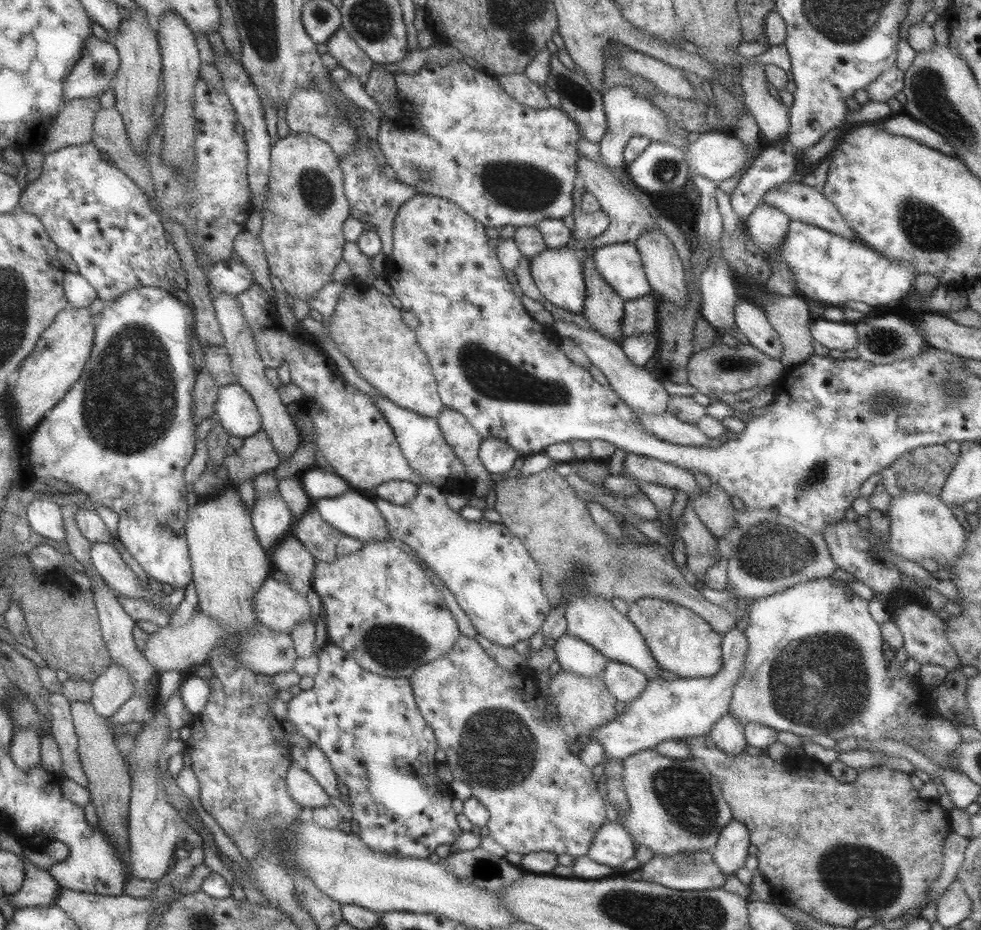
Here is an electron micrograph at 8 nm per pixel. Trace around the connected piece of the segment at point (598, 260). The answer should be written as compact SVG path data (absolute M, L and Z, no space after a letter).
M617 242L594 251L595 269L624 300L646 296L653 291L635 243Z

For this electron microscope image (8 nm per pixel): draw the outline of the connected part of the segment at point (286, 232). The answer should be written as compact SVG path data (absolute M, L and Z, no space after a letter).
M290 133L286 138L279 139L277 143L271 148L271 163L272 168L269 176L269 185L267 188L267 199L263 208L260 210L263 220L262 232L258 235L258 238L262 241L264 250L266 251L266 258L269 262L271 274L277 276L282 284L285 286L285 292L294 298L300 298L304 302L309 302L309 298L314 296L325 284L328 284L333 280L333 272L336 270L336 265L339 260L343 258L343 246L347 241L345 239L342 223L350 216L350 203L345 195L343 185L343 170L339 165L339 158L337 154L332 150L332 147L325 143L323 140L316 138L310 134L292 134Z

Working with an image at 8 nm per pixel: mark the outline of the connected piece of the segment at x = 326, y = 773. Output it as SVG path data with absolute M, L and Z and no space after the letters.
M311 744L310 750L305 751L303 767L320 783L329 797L340 798L339 778L321 748Z

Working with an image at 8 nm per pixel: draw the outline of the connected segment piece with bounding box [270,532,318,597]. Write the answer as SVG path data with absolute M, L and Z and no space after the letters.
M292 532L272 550L272 563L288 575L288 584L306 597L313 588L313 574L317 563L310 551Z

